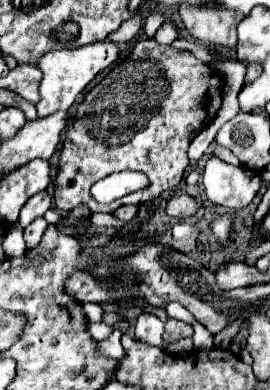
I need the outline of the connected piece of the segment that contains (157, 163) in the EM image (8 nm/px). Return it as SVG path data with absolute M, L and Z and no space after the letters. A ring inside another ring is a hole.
M140 39L130 55L120 61L78 105L72 127L66 133L66 141L60 153L60 169L56 175L56 193L54 201L60 211L72 211L80 205L88 207L90 211L112 213L116 207L132 203L142 205L150 199L160 197L164 191L176 191L182 185L184 169L188 167L188 145L190 141L214 119L222 97L220 97L222 77L210 71L200 59L192 53L176 51L168 45L160 45L154 39ZM116 171L140 171L148 177L148 187L142 191L128 193L126 197L102 205L90 195L90 187L116 173Z

